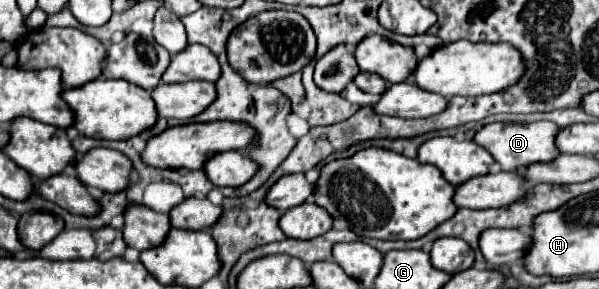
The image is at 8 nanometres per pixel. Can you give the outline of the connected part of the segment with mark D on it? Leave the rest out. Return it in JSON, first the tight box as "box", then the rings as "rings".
{"box":[474,121,558,171],"rings":[[[536,121],[536,123],[488,123],[480,131],[476,131],[474,141],[482,145],[492,157],[500,163],[502,171],[518,171],[526,169],[530,163],[538,161],[552,161],[558,157],[558,149],[554,145],[554,137],[558,127],[550,121]]]}

